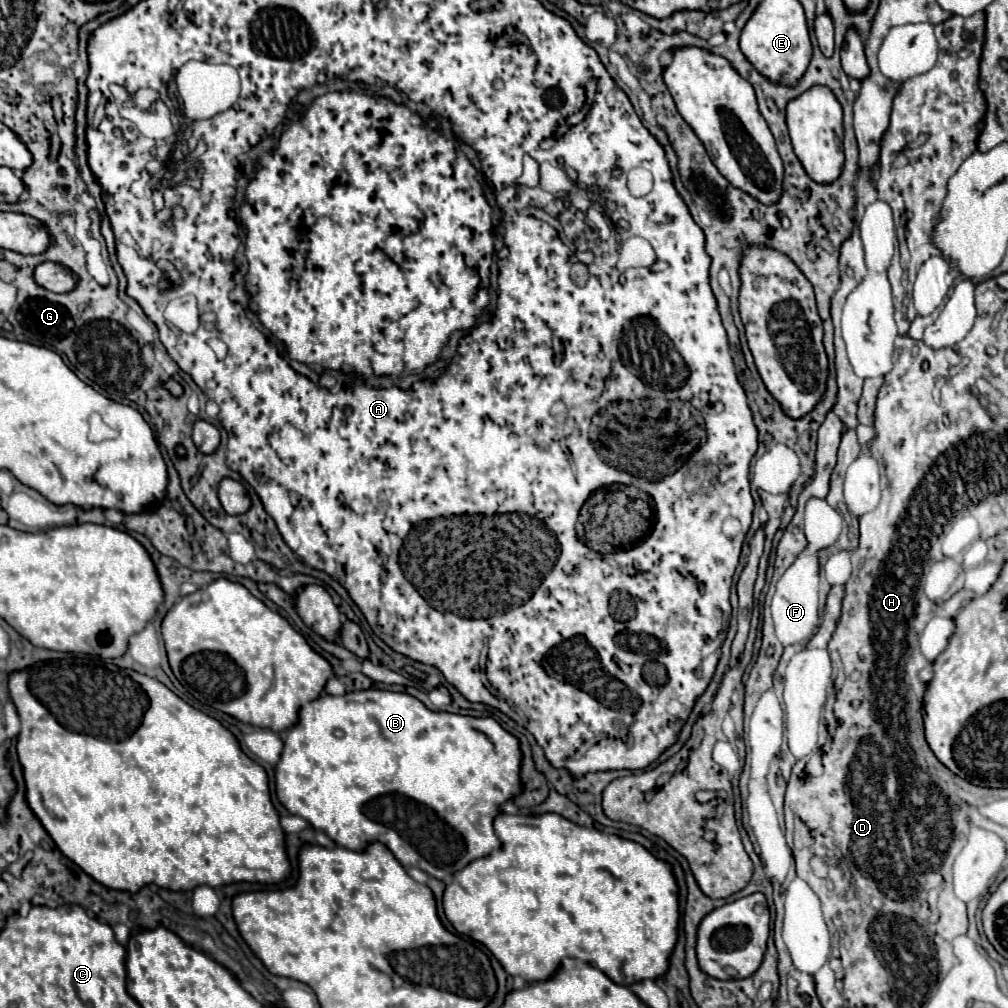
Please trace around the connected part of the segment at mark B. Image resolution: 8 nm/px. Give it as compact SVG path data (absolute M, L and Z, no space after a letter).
M362 690L362 692L348 692L344 696L330 696L322 694L318 700L306 704L300 710L300 720L288 730L288 736L284 740L284 752L276 766L276 796L278 800L296 816L302 816L312 824L314 830L326 832L338 846L350 848L350 850L364 850L372 842L386 844L392 854L398 858L398 862L404 868L416 866L424 870L426 874L450 882L452 874L460 872L470 862L484 858L500 848L500 840L494 832L494 818L500 814L500 806L512 798L516 798L522 792L522 778L520 778L520 766L522 766L522 750L520 740L492 720L492 718L474 718L474 716L462 716L462 714L450 714L450 712L432 712L428 710L418 698L410 694L400 692L386 692L386 690Z

